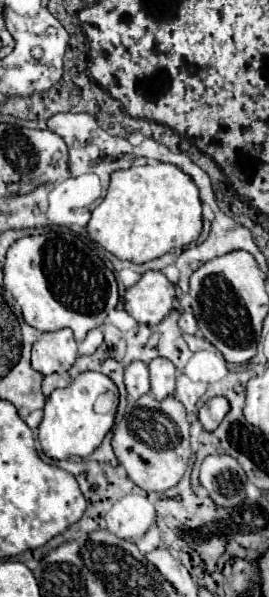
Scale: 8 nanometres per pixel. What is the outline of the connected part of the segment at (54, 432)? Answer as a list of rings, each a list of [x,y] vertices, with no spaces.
[[[86,371],[80,373],[68,387],[56,389],[44,407],[44,419],[38,427],[38,439],[42,443],[44,453],[50,459],[68,459],[72,455],[76,457],[88,457],[106,437],[106,433],[114,425],[118,409],[118,389],[112,383],[110,377]]]

